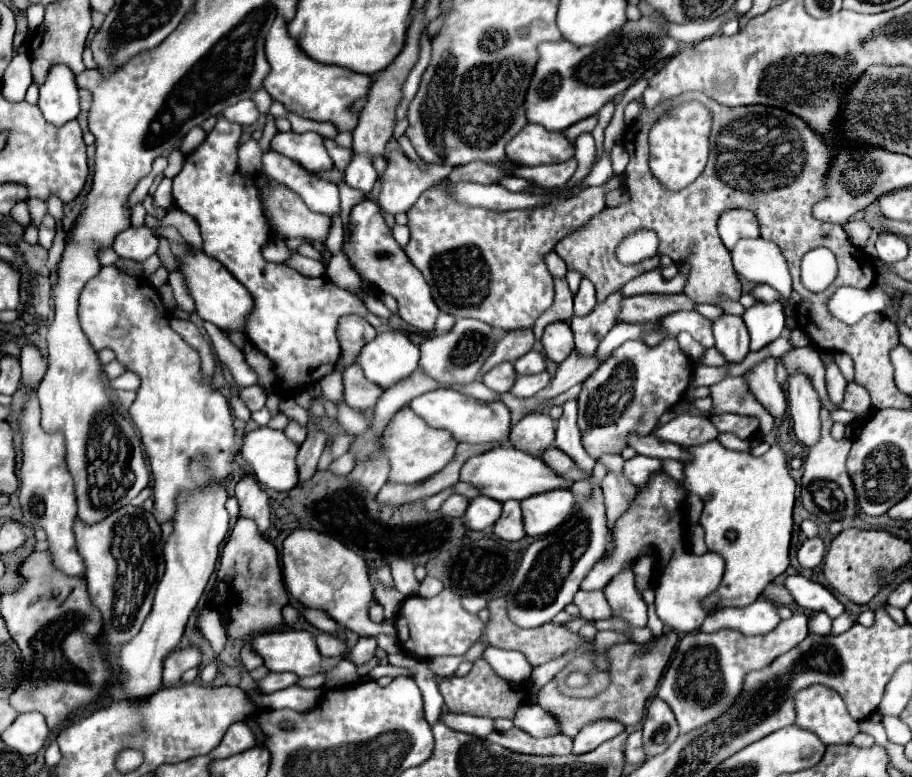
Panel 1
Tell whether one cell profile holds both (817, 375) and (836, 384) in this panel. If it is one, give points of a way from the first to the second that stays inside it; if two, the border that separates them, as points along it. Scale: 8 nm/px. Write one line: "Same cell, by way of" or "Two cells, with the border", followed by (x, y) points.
Two cells, with the border (824, 365), (826, 389), (830, 401), (837, 407)

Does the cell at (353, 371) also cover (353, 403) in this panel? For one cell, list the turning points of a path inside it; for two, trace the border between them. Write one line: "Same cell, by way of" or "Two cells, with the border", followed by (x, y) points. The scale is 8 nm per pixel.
Same cell, by way of (350, 387)

